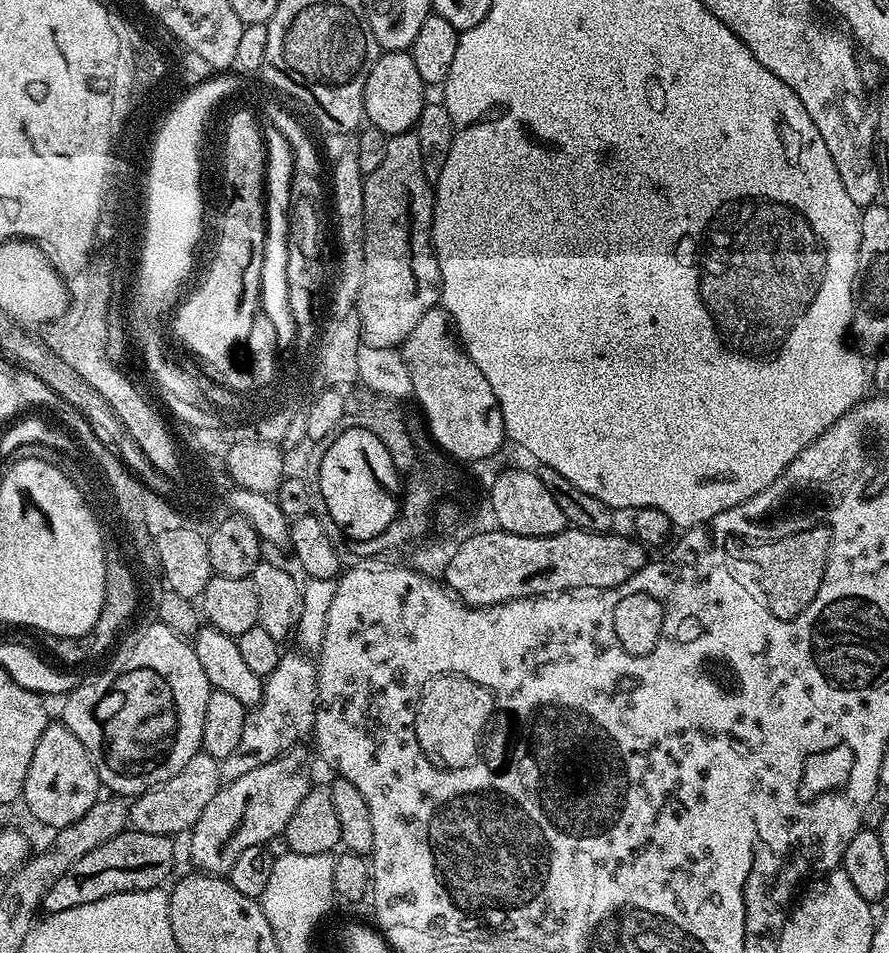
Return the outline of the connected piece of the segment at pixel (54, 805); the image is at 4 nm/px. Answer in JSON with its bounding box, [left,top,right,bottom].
[22,722,102,830]

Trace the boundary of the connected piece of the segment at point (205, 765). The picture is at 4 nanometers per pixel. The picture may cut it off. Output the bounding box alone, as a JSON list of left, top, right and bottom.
[128,751,222,837]

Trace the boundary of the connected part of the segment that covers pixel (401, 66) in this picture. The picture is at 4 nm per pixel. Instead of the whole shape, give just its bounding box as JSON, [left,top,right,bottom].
[364,51,426,137]

